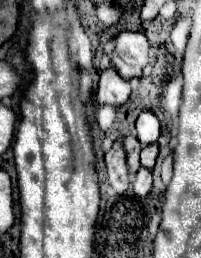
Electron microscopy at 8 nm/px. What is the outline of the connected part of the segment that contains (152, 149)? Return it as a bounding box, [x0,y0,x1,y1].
[140,144,158,170]

